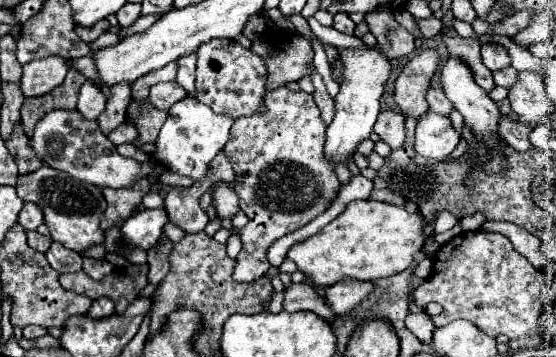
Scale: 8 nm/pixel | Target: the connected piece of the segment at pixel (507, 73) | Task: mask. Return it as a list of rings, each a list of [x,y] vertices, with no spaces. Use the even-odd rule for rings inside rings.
[[[504,68],[502,72],[494,74],[494,82],[496,82],[496,86],[512,88],[518,82],[518,70],[516,68]]]

